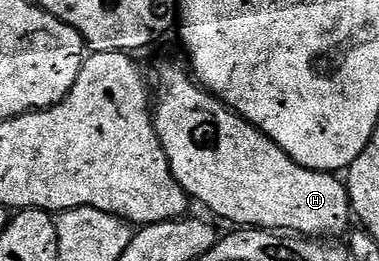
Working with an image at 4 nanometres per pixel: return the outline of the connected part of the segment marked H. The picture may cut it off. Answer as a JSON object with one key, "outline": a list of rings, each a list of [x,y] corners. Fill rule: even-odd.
{"outline":[[[183,60],[181,61],[182,62],[168,61],[160,69],[160,98],[157,96],[154,101],[154,117],[156,120],[156,135],[155,136],[160,140],[160,142],[162,143],[162,147],[166,151],[166,159],[170,163],[170,167],[172,168],[172,174],[174,175],[174,179],[177,181],[177,183],[179,183],[179,185],[181,185],[182,188],[184,188],[188,192],[189,198],[196,200],[196,197],[197,197],[197,199],[200,200],[201,203],[204,204],[205,207],[208,208],[209,211],[213,213],[213,215],[211,214],[213,218],[221,217],[221,219],[224,221],[232,221],[228,223],[231,223],[233,226],[236,226],[236,227],[247,227],[250,229],[288,229],[290,230],[291,233],[300,234],[301,237],[314,237],[317,239],[336,239],[341,236],[339,233],[345,232],[344,234],[347,234],[349,232],[348,217],[350,221],[350,214],[352,213],[352,204],[350,204],[348,201],[347,184],[345,184],[345,182],[341,180],[339,176],[336,176],[330,173],[319,173],[318,171],[314,171],[313,169],[307,169],[306,167],[302,167],[301,165],[299,165],[299,163],[297,163],[294,158],[292,158],[290,155],[286,155],[286,151],[282,151],[282,147],[278,147],[278,143],[274,143],[273,141],[271,141],[268,138],[268,136],[265,135],[265,133],[260,132],[259,129],[255,129],[254,126],[252,126],[245,117],[239,117],[237,113],[230,108],[229,105],[225,105],[223,101],[218,100],[216,96],[214,96],[212,93],[209,93],[208,90],[205,89],[203,85],[197,83],[194,80],[193,74],[190,72],[189,66],[185,64]]]}

